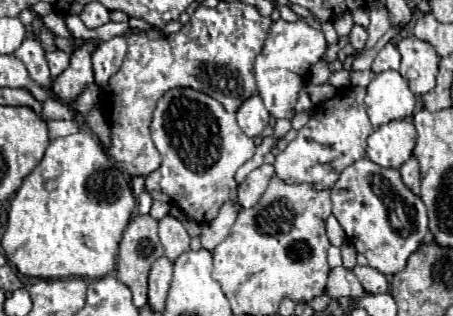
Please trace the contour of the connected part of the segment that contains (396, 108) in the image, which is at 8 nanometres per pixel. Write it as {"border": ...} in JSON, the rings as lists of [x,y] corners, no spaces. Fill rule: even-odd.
{"border":[[[386,70],[368,84],[364,104],[372,126],[378,128],[392,120],[410,118],[416,108],[416,96],[396,70]]]}

